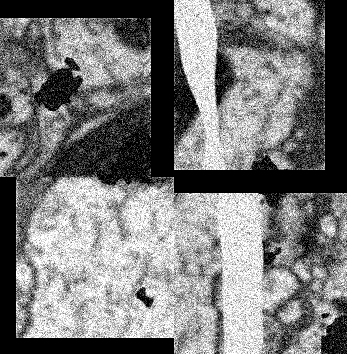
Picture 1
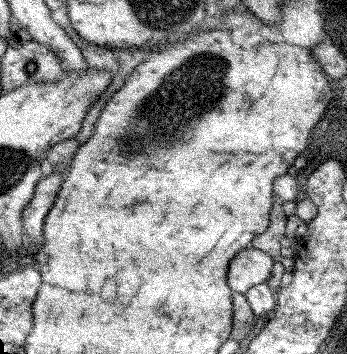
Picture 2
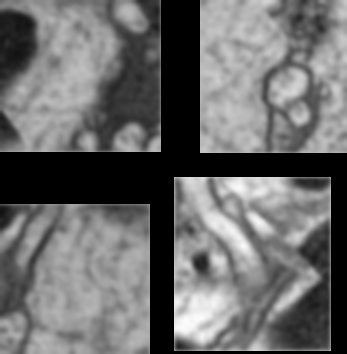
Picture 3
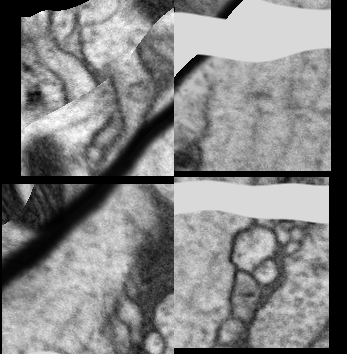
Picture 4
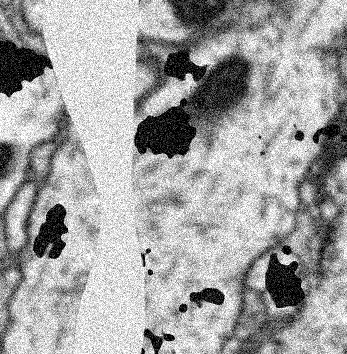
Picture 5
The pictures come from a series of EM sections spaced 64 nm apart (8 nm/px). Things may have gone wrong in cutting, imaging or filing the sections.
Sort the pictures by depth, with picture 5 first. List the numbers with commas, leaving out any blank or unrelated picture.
5, 2, 3, 4, 1

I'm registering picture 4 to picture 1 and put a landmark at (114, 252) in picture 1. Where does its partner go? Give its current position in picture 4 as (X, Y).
(296, 65)

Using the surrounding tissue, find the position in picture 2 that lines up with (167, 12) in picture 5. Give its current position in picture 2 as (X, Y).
(122, 11)

